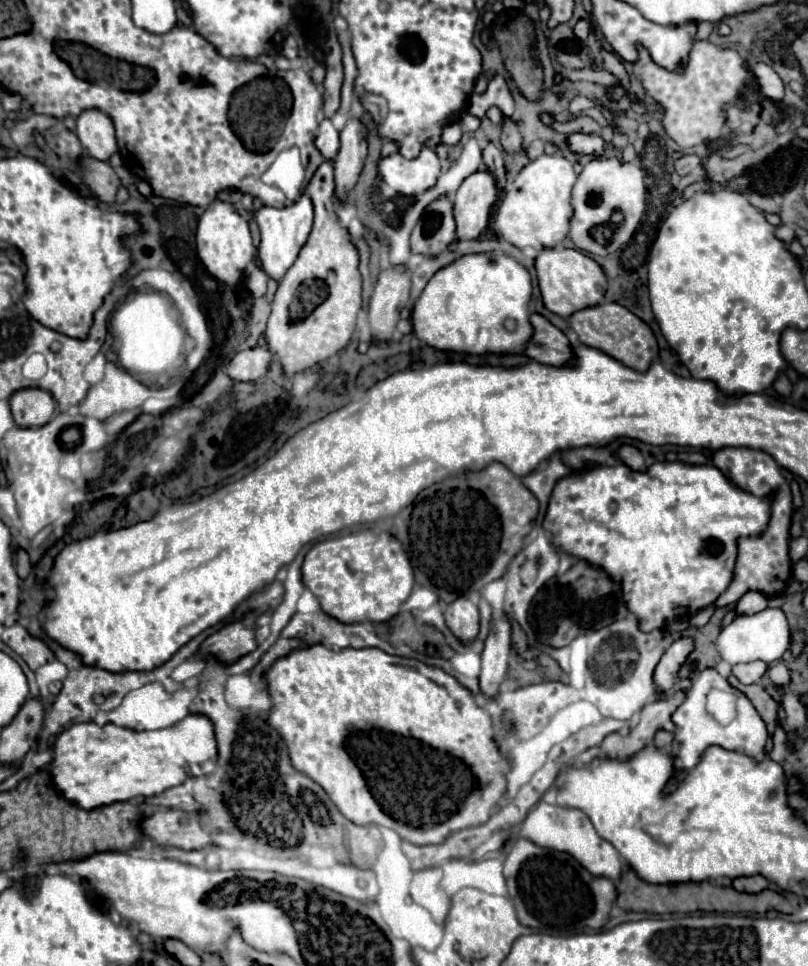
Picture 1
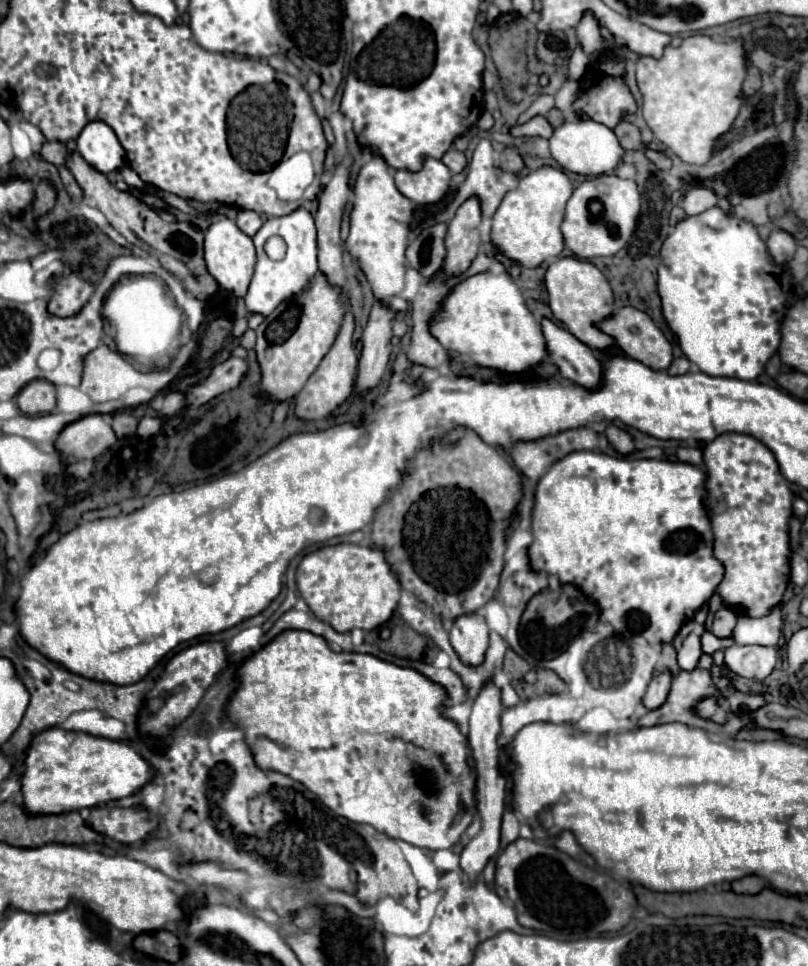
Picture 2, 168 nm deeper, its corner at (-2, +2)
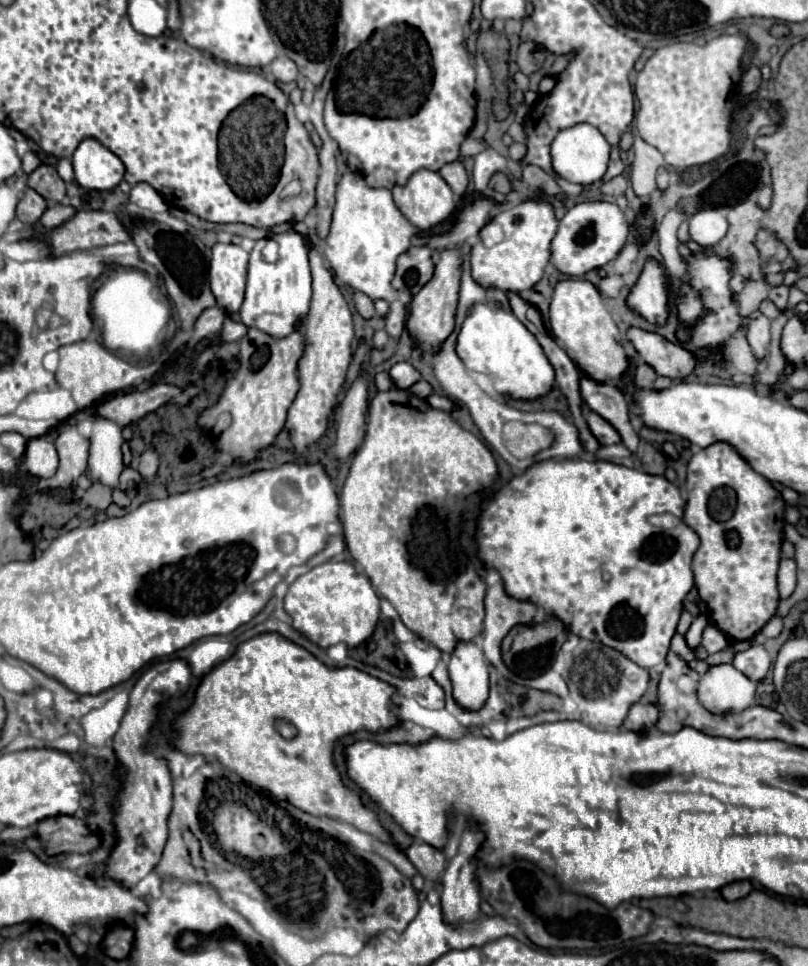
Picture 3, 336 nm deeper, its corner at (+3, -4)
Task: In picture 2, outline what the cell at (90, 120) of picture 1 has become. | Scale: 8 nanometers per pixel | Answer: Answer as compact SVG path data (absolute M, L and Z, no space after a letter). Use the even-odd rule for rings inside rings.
M90 121L78 135L78 153L102 173L116 171L124 163L124 149L116 133L104 121Z

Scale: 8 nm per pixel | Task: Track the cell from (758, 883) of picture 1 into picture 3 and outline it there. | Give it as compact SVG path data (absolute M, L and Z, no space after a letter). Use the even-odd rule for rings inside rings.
M735 881L735 883L729 883L729 885L721 887L721 895L723 895L723 899L727 899L727 901L735 901L735 899L741 899L741 897L749 895L751 889L753 889L753 887L751 887L749 881Z

